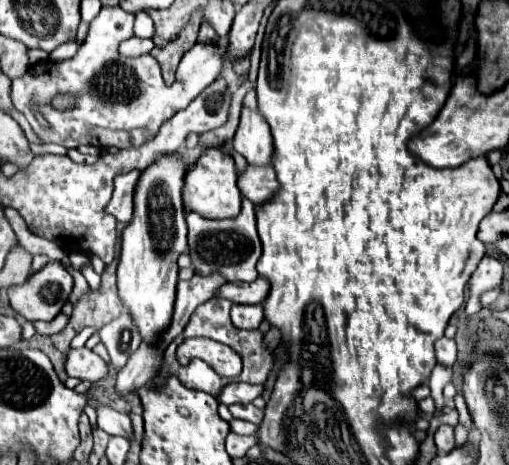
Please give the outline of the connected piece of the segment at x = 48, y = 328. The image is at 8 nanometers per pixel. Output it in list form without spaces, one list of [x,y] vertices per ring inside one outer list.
[[[59,313],[53,321],[49,321],[49,323],[45,323],[45,321],[35,321],[33,325],[35,325],[35,331],[39,333],[39,335],[55,335],[55,333],[59,333],[65,325],[67,325],[67,317],[63,315],[63,313]]]

